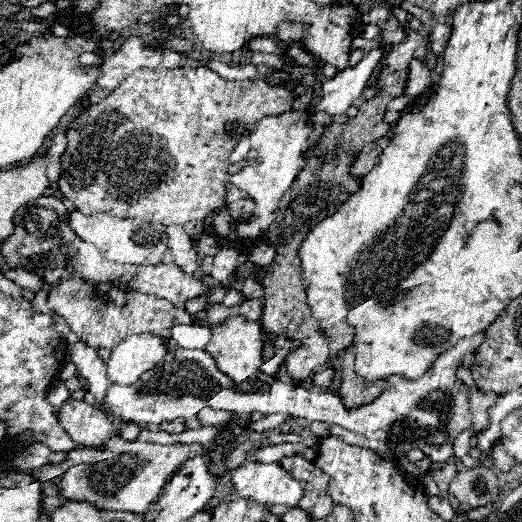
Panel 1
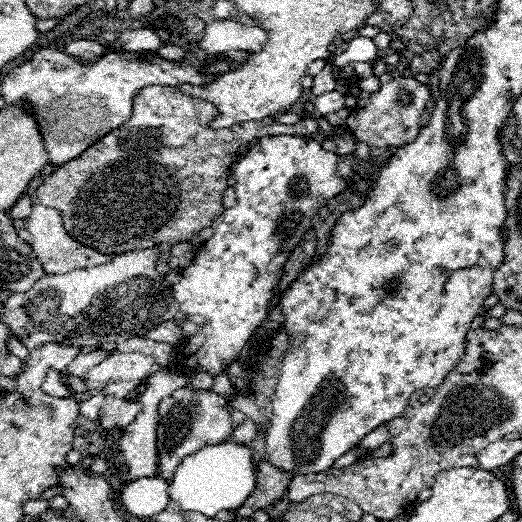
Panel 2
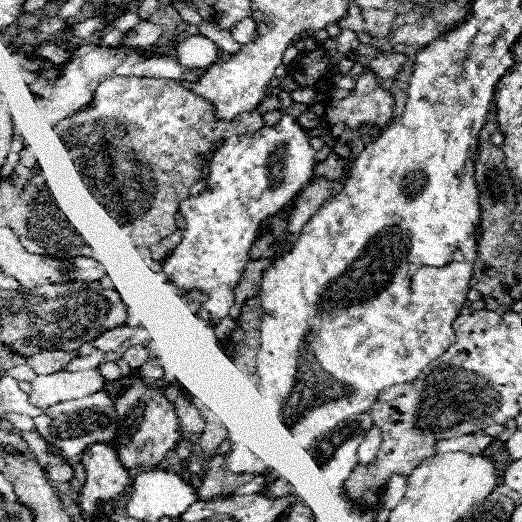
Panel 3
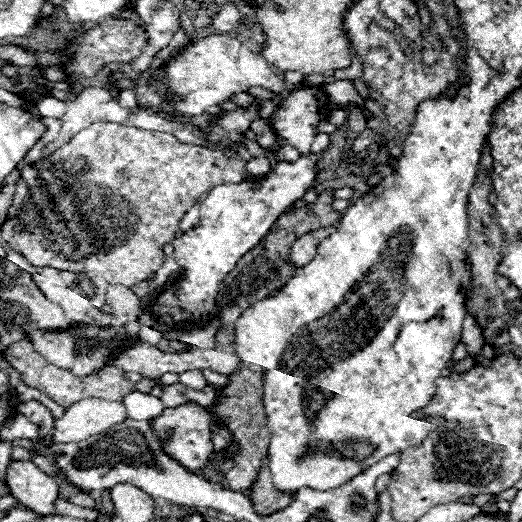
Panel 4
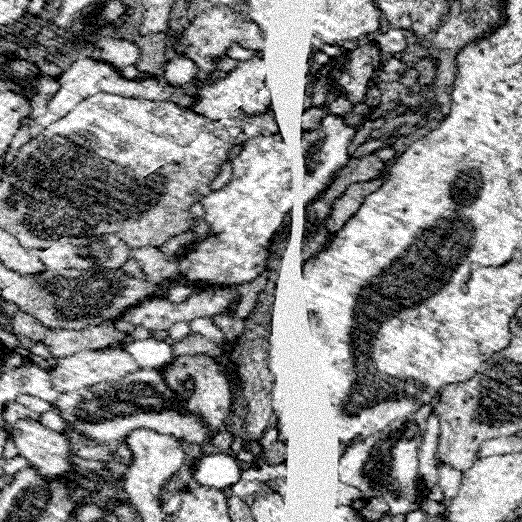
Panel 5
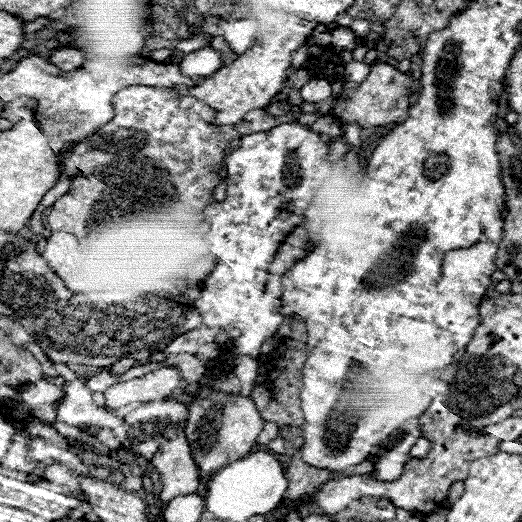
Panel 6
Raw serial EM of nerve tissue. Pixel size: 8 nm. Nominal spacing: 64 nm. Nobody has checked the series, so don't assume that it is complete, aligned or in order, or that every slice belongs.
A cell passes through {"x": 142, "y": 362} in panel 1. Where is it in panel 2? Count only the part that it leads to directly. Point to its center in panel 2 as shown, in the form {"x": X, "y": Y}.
{"x": 119, "y": 367}

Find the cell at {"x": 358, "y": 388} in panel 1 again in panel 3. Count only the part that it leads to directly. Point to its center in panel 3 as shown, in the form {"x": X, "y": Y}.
{"x": 217, "y": 484}

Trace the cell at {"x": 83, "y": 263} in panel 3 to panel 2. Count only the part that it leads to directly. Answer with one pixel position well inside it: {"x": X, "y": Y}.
{"x": 60, "y": 254}

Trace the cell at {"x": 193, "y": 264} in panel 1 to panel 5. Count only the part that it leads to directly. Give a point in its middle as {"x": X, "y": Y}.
{"x": 158, "y": 267}

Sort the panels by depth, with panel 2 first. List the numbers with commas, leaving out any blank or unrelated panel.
2, 6, 3, 5, 4, 1

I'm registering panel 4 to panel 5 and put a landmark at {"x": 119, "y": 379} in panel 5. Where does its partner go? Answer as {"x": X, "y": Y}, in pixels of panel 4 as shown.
{"x": 112, "y": 429}

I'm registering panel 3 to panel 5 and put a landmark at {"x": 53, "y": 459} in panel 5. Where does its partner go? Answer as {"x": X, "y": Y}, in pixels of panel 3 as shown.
{"x": 27, "y": 475}

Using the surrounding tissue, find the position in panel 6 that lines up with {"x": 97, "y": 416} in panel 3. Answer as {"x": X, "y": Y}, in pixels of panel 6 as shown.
{"x": 171, "y": 419}

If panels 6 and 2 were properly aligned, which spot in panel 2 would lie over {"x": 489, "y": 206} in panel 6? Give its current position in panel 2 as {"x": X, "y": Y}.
{"x": 492, "y": 230}

